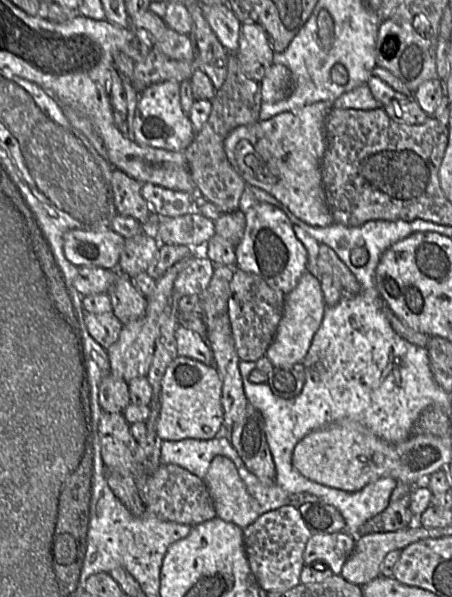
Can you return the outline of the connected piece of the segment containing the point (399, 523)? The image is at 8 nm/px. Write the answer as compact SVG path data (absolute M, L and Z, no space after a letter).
M397 481L387 508L367 520L359 529L360 535L394 532L407 528L413 517L410 509L413 488L414 486Z

